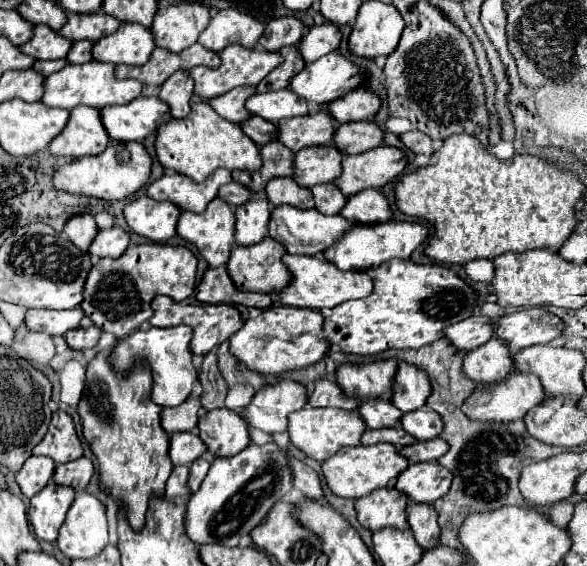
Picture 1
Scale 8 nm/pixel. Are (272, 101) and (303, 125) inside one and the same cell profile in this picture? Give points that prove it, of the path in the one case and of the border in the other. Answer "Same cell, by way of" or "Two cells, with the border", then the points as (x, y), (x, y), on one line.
Two cells, with the border (276, 123), (282, 119), (289, 119), (294, 118), (295, 116), (302, 116), (308, 114), (312, 110)

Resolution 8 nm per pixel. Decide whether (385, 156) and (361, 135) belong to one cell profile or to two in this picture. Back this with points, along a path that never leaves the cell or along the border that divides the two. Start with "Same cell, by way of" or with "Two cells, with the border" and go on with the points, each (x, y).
Two cells, with the border (342, 155), (350, 156), (355, 154), (362, 154), (367, 152), (367, 150), (372, 150), (373, 148), (378, 148), (382, 145)

